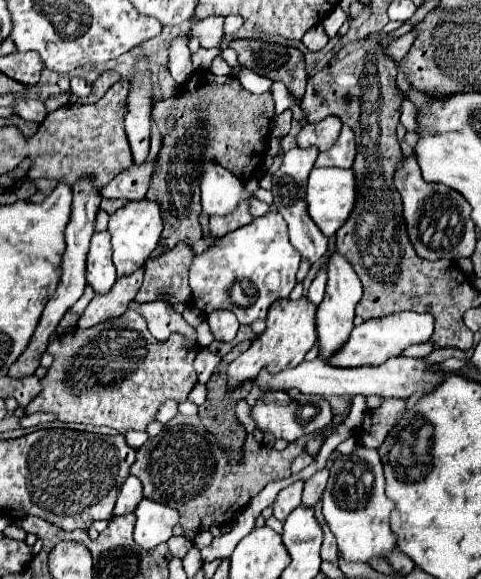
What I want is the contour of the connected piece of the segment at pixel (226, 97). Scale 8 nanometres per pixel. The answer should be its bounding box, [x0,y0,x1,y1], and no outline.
[145,71,275,251]

